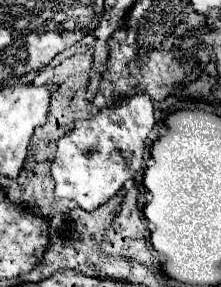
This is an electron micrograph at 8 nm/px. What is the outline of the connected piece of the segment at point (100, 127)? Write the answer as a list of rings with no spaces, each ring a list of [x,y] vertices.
[[[144,93],[124,97],[120,105],[102,109],[94,119],[76,121],[74,131],[58,139],[56,159],[52,161],[56,197],[72,199],[84,211],[94,211],[104,205],[122,189],[124,181],[132,179],[142,169],[144,151],[154,125],[154,105]]]

